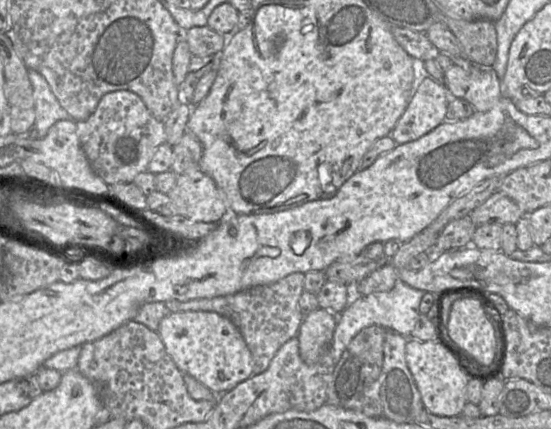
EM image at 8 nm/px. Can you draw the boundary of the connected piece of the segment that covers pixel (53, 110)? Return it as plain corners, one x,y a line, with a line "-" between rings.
28,69
33,88
35,123
38,138
47,135
49,129
59,120
74,121
74,118
60,105
46,79
37,71

